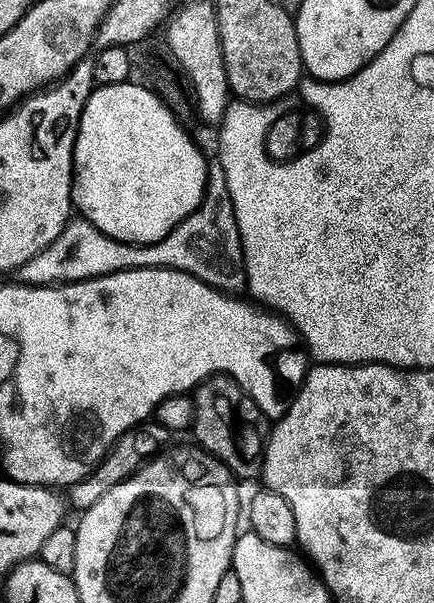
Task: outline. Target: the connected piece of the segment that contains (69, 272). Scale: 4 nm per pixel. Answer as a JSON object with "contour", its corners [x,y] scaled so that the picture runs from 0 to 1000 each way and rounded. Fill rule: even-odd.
{"contour":[[[500,260],[477,269],[475,322],[454,348],[433,357],[359,405],[309,406],[240,390],[191,360],[168,362],[90,423],[37,448],[39,464],[58,473],[120,473],[198,466],[240,454],[300,446],[396,446],[424,449],[465,468],[532,489],[565,484],[567,444],[560,405],[553,403],[541,347],[525,318],[525,303]]]}

